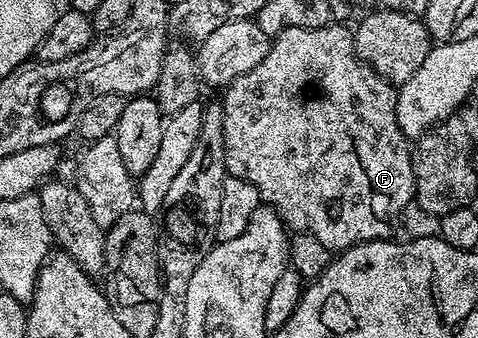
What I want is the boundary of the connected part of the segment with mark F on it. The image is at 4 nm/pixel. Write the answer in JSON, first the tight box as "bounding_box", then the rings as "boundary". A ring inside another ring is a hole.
{"bounding_box":[223,24,416,252],"boundary":[[[333,24],[326,28],[286,28],[271,39],[266,60],[250,68],[250,72],[235,78],[223,91],[224,135],[226,136],[224,163],[228,166],[228,173],[233,178],[247,178],[250,184],[254,184],[254,188],[258,188],[261,203],[279,212],[293,231],[316,234],[318,240],[322,240],[322,244],[326,244],[328,250],[339,252],[350,249],[358,242],[391,239],[395,235],[392,233],[400,226],[401,212],[413,205],[416,196],[410,139],[402,132],[402,128],[398,128],[396,92],[397,87],[393,83],[387,82],[385,78],[375,74],[371,68],[360,61],[359,56],[356,55],[353,31],[347,25]]]}

